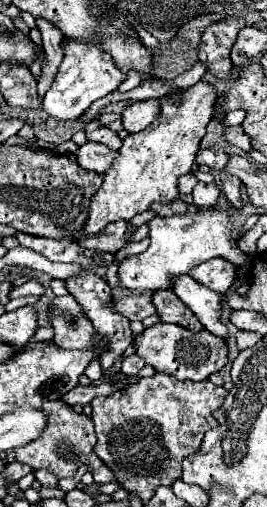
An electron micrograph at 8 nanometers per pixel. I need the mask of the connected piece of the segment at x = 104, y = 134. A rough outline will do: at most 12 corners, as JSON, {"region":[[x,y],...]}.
{"region":[[107,126],[87,132],[89,142],[101,142],[111,150],[121,148],[121,138]]}

